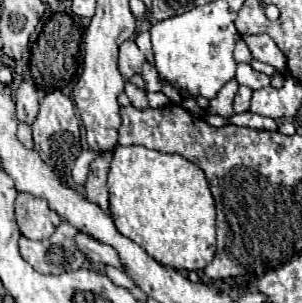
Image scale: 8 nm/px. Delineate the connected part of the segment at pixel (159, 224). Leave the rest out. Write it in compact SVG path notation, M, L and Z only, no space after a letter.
M117 146L107 178L109 212L117 230L175 270L203 270L215 256L215 204L203 172L179 154Z

